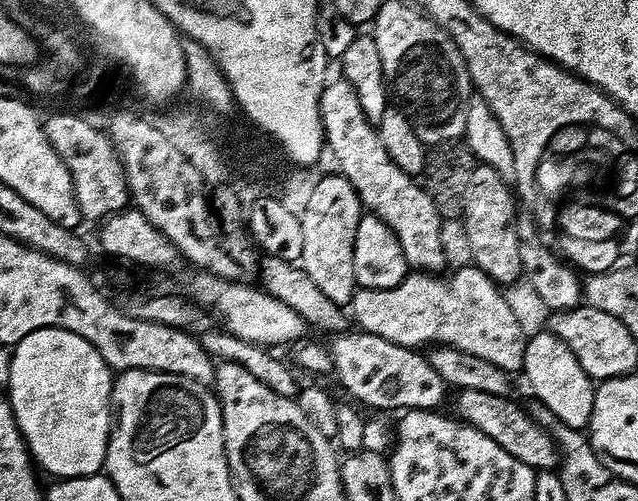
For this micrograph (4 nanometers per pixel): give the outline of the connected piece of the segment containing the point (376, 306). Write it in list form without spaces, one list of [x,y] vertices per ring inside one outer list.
[[[474,264],[455,269],[451,274],[451,278],[446,279],[438,278],[442,276],[431,276],[426,272],[410,272],[402,282],[392,288],[355,289],[354,299],[348,304],[353,325],[365,334],[384,336],[384,340],[392,340],[392,344],[411,348],[422,348],[425,342],[440,346],[455,346],[464,352],[472,352],[472,356],[481,356],[483,360],[496,364],[496,368],[504,368],[507,372],[521,371],[528,337],[521,331],[520,321],[509,308],[505,293],[498,283],[493,282]]]

